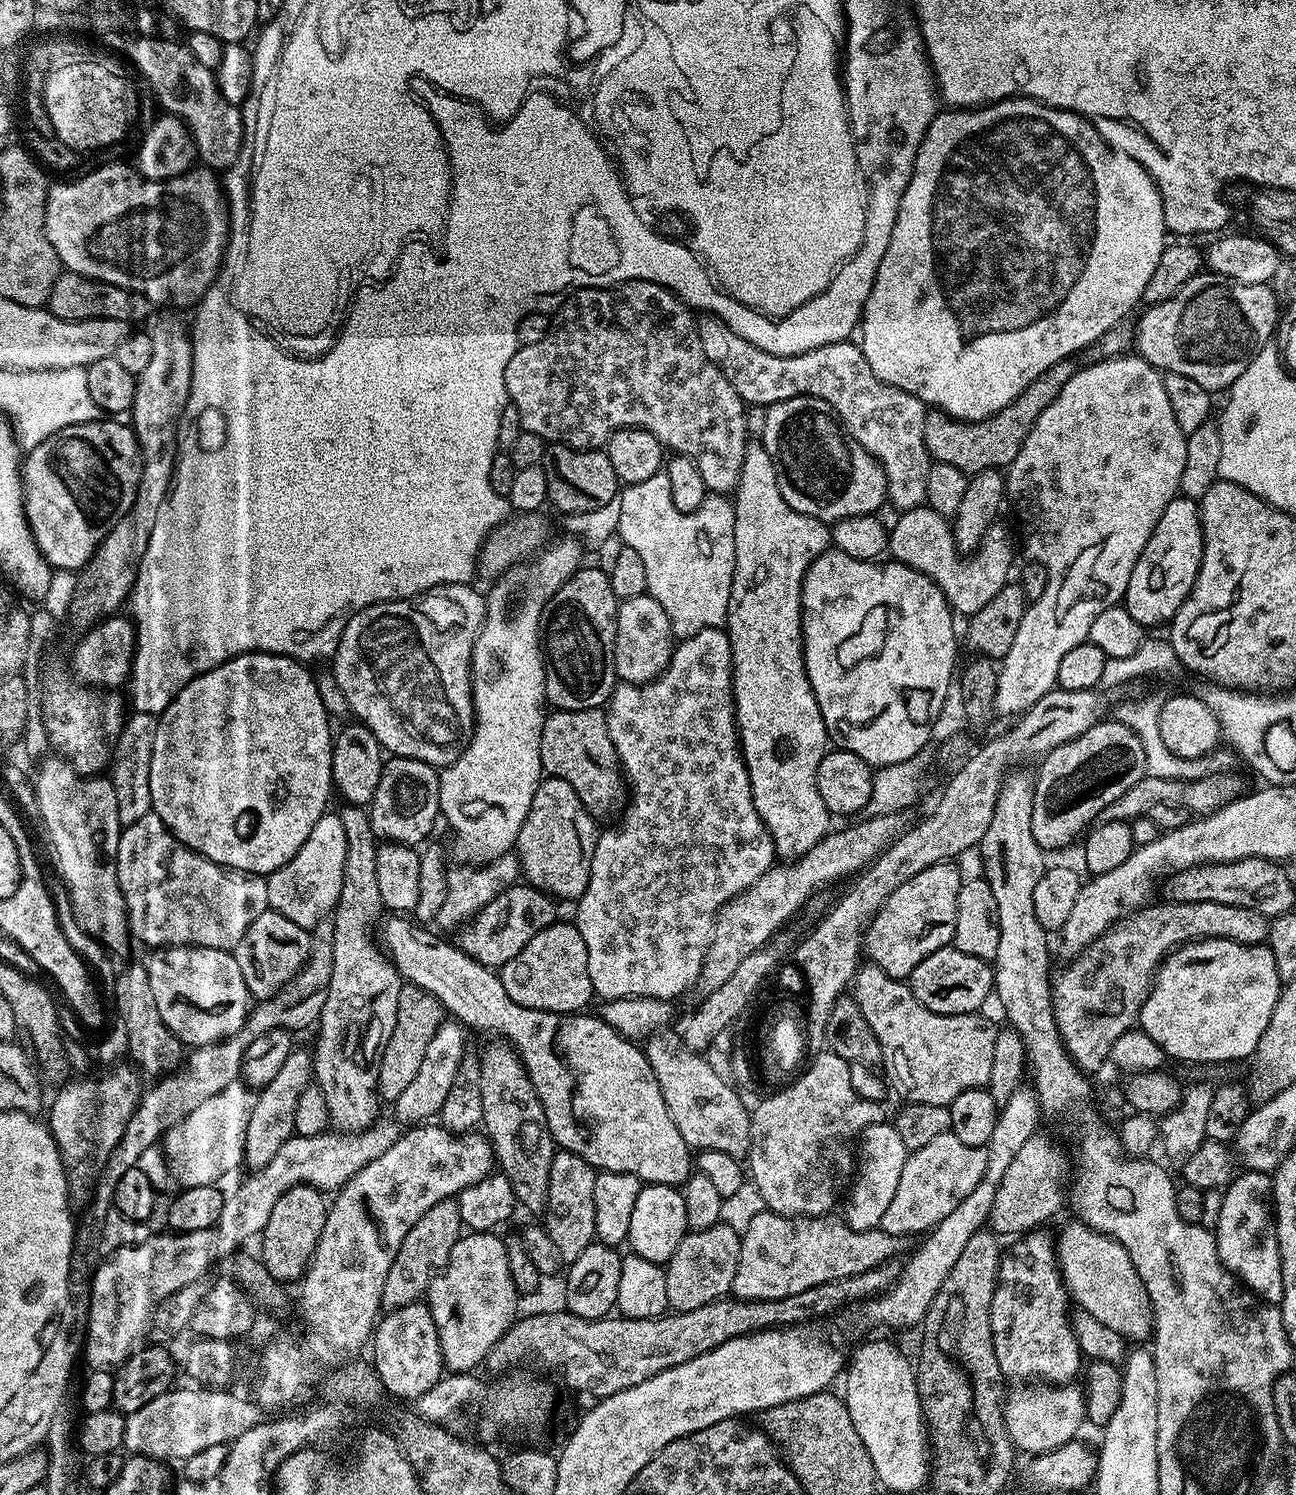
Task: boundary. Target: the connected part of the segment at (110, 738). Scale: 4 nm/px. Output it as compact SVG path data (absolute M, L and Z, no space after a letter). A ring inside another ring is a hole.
M56 680L43 689L41 716L48 735L48 747L55 755L64 757L74 771L100 774L109 767L116 739L126 719L121 693L91 686L75 687L67 688L62 681Z

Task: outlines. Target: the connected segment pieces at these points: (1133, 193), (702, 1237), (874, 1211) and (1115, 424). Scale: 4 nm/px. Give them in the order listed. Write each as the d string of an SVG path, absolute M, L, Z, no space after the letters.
M1011 96L1009 100L999 100L996 104L985 104L979 108L952 108L951 110L937 111L936 117L930 122L922 142L918 146L916 161L912 167L912 177L902 194L902 202L898 206L898 218L894 218L894 234L890 234L890 246L886 246L886 258L882 258L882 266L878 266L878 278L874 278L874 290L870 290L870 298L866 298L864 315L860 318L858 329L858 343L864 352L866 362L870 362L870 370L891 388L897 388L903 392L919 398L926 406L939 410L945 416L961 422L971 422L974 420L984 420L987 416L992 416L996 412L1001 412L1010 402L1014 402L1050 366L1058 362L1075 357L1075 352L1091 349L1096 341L1101 340L1107 332L1113 331L1116 324L1132 307L1143 301L1146 282L1150 282L1150 274L1154 274L1154 266L1158 266L1158 258L1162 258L1166 247L1166 229L1164 227L1164 207L1162 206L1162 194L1150 178L1148 171L1134 158L1126 154L1117 152L1110 147L1098 134L1098 130L1084 116L1079 116L1076 112L1068 112L1065 108L1052 108L1049 104L1043 104L1041 100L1031 100L1029 96Z
M719 1222L708 1229L689 1231L682 1242L678 1242L678 1250L674 1250L664 1268L666 1298L673 1313L698 1310L710 1302L725 1299L731 1293L734 1274L738 1274L740 1237L739 1231Z
M895 1123L871 1124L864 1128L858 1137L858 1159L854 1164L854 1175L842 1204L842 1219L850 1227L859 1232L879 1228L894 1193L898 1190L902 1166L906 1166L909 1155L908 1148L898 1135Z
M1121 354L1110 356L1103 360L1089 363L1089 368L1081 367L1062 386L1062 394L1038 414L1038 422L1026 434L1026 442L1022 442L1022 450L1018 450L1018 458L1014 458L1012 464L1006 468L1006 496L1009 501L1016 503L1020 511L1020 524L1024 527L1024 544L1028 552L1040 564L1048 567L1048 581L1044 584L1044 593L1035 601L1029 603L1028 609L1022 614L1022 623L1018 625L1018 634L1010 650L1006 650L1002 663L998 668L998 694L996 695L996 711L1002 717L1019 717L1028 711L1038 698L1057 687L1058 666L1062 666L1062 658L1074 650L1074 646L1085 643L1090 634L1090 626L1094 626L1094 618L1102 614L1102 610L1117 607L1123 601L1126 594L1126 586L1130 582L1130 574L1134 570L1134 562L1142 554L1146 542L1150 542L1150 534L1154 526L1158 526L1158 518L1162 518L1162 510L1166 510L1168 503L1181 491L1183 468L1187 460L1186 433L1178 426L1178 418L1174 418L1174 406L1170 406L1170 398L1166 394L1164 377L1160 369L1155 368L1150 362L1146 362L1139 354Z

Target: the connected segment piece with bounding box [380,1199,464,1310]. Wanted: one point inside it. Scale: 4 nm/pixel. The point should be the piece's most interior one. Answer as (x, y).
(424, 1251)

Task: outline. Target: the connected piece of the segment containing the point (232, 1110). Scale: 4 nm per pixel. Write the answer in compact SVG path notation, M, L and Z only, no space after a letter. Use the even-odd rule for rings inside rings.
M243 1082L218 1090L214 1098L206 1098L202 1106L190 1110L182 1122L164 1135L162 1151L168 1161L168 1170L173 1181L180 1183L181 1189L196 1186L215 1185L223 1176L228 1176L236 1167L245 1163L244 1147L246 1130L254 1110L257 1093Z

